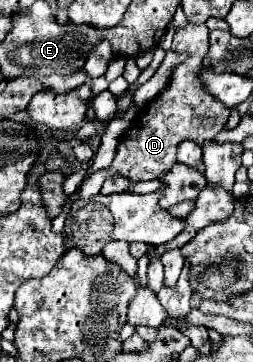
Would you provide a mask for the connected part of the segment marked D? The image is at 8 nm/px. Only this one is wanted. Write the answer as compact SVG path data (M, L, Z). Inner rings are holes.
M186 25L184 29L178 29L172 41L172 49L178 53L188 53L188 59L174 71L170 83L164 87L164 91L152 99L142 111L140 117L136 119L136 125L130 127L118 149L112 165L104 171L98 171L90 175L80 187L78 195L80 197L94 197L100 193L100 187L106 177L112 175L122 175L130 181L152 181L152 179L162 179L172 165L176 163L176 147L182 141L194 141L202 145L206 139L214 139L224 125L228 123L230 117L230 107L212 97L200 79L196 77L196 69L200 67L200 61L204 53L208 53L208 27L206 25Z

